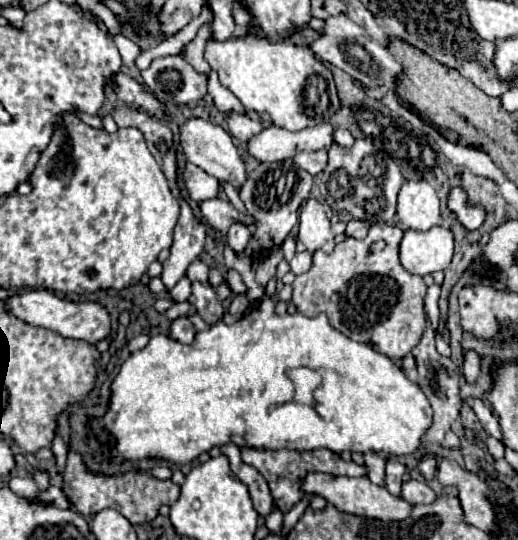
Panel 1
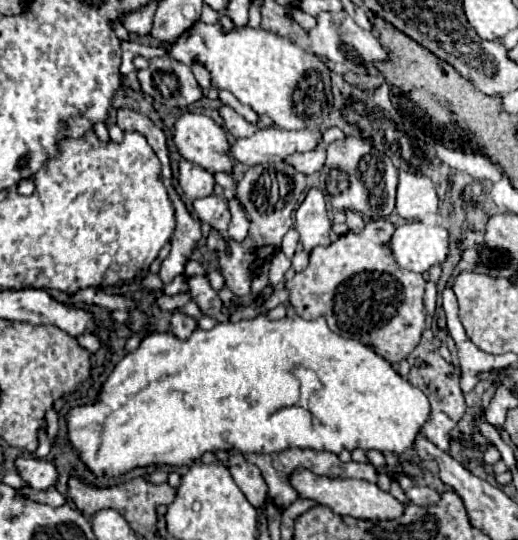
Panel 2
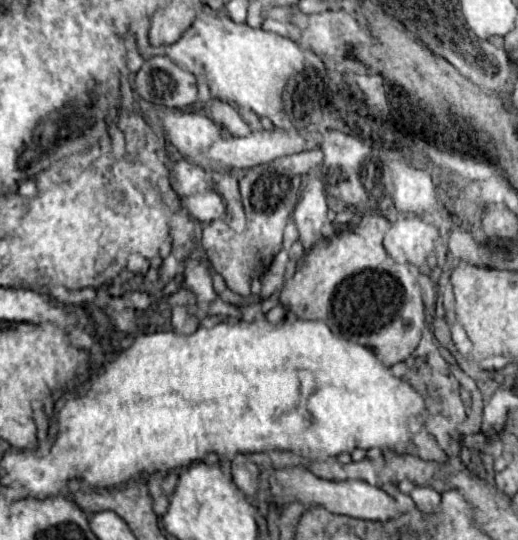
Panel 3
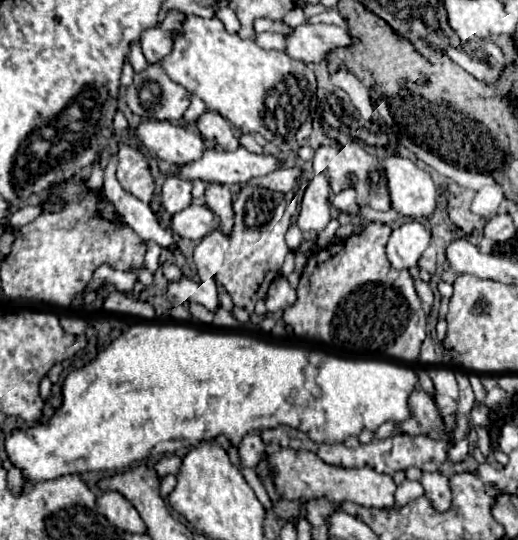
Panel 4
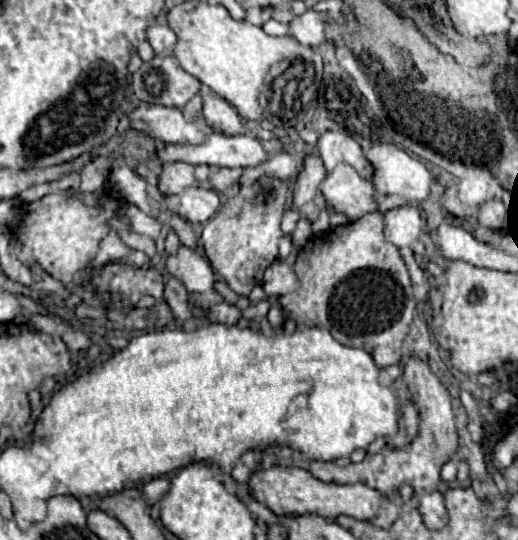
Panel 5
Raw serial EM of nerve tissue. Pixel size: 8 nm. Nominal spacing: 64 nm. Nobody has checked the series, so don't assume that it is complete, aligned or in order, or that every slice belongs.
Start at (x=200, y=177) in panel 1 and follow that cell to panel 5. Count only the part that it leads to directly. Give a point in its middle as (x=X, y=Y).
(x=173, y=179)

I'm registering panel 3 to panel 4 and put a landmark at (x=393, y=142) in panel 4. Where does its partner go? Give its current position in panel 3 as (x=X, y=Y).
(x=388, y=136)

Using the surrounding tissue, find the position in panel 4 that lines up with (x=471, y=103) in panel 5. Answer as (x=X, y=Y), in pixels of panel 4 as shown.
(x=476, y=107)

